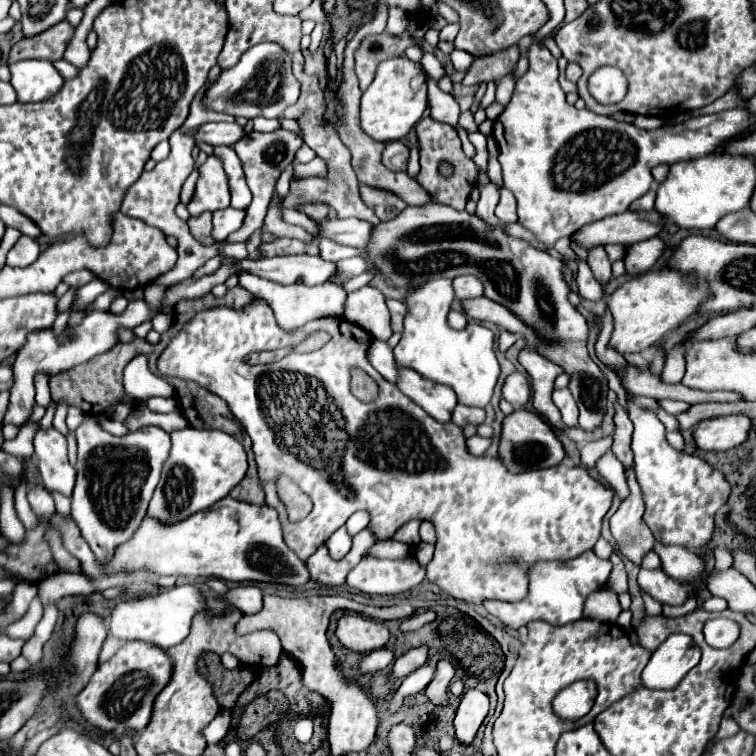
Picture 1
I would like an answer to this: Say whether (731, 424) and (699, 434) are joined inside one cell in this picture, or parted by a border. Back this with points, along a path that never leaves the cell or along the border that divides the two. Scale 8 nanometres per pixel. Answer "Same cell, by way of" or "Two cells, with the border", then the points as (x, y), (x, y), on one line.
Same cell, by way of (715, 427)

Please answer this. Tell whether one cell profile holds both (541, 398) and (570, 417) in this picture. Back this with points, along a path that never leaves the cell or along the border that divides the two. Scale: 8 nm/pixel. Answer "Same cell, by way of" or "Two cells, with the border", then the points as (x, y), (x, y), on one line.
Two cells, with the border (555, 389), (553, 390), (553, 402), (556, 404), (556, 407), (558, 407), (558, 409), (560, 410), (564, 426)

